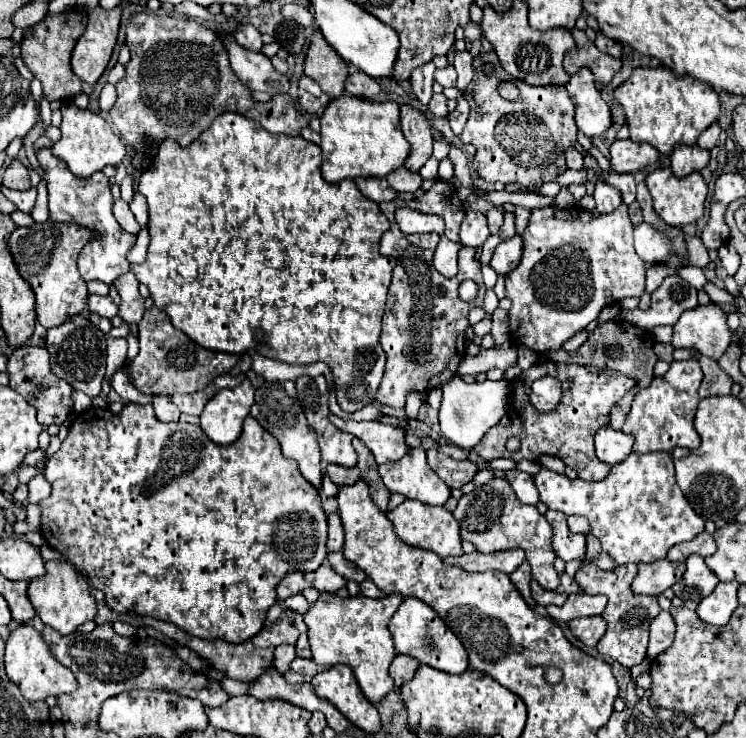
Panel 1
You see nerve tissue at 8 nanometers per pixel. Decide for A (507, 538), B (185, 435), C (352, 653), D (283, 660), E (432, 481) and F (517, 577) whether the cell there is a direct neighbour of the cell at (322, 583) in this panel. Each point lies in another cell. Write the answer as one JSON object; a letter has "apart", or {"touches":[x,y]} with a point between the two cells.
{"A":"apart","B":{"touches":[315,569]},"C":{"touches":[328,591]},"D":"apart","E":"apart","F":"apart"}

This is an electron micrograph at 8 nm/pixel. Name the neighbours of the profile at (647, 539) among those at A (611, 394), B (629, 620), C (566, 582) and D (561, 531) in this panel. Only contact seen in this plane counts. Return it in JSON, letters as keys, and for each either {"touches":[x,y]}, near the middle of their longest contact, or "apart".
{"A":{"touches":[595,481]},"B":{"touches":[628,563]},"C":"apart","D":{"touches":[558,511]}}

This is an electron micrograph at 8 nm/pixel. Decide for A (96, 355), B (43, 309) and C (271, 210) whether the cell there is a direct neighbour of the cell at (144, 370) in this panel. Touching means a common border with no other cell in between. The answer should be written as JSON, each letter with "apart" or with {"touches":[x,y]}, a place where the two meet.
{"A":"apart","B":"apart","C":{"touches":[189,336]}}

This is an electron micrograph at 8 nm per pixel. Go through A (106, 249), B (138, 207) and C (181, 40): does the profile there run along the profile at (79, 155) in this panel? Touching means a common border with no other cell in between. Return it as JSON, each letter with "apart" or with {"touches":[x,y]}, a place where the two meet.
{"A":{"touches":[69,167]},"B":"apart","C":{"touches":[118,133]}}

